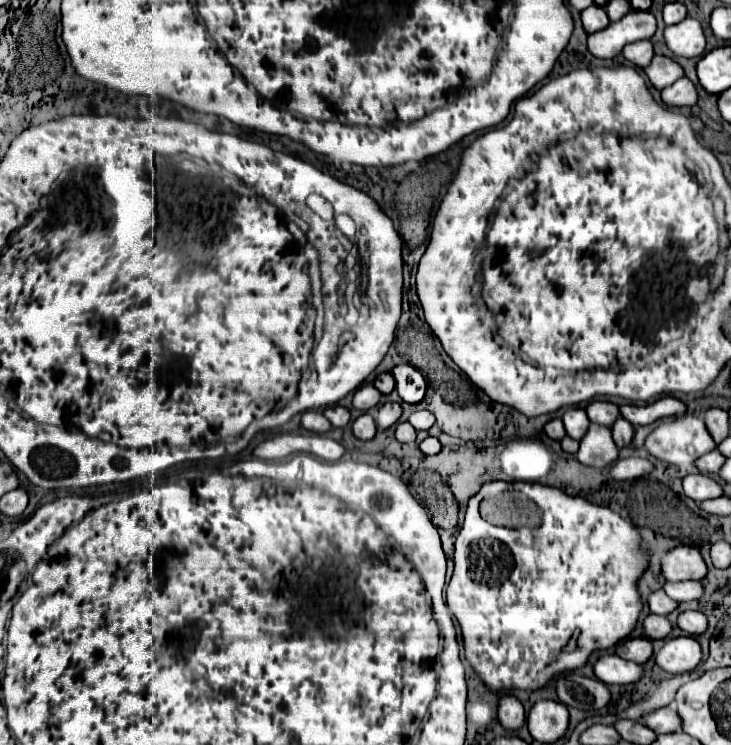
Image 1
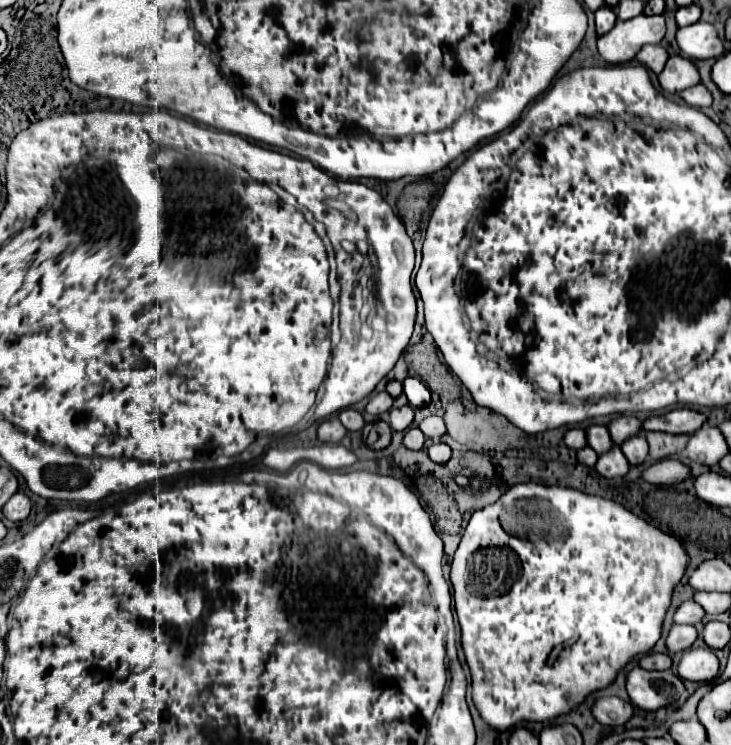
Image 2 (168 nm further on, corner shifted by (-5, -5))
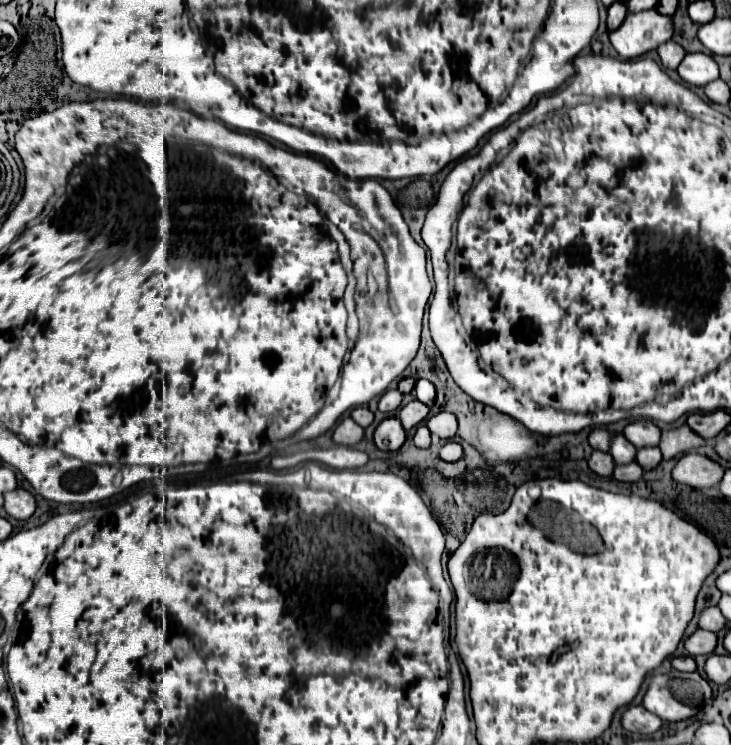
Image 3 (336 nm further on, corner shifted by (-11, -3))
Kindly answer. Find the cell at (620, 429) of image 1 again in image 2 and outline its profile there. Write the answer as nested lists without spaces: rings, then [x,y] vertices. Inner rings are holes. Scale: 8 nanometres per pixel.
[[[632,436],[632,438],[626,440],[620,448],[622,448],[624,456],[628,458],[628,462],[630,462],[632,466],[642,464],[642,462],[646,460],[646,456],[648,456],[648,442],[646,442],[646,438],[642,438],[642,436]]]

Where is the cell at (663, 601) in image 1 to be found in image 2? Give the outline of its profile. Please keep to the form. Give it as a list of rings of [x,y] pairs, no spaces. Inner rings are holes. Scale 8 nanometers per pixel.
[[[684,602],[678,610],[676,610],[676,614],[674,614],[674,622],[676,624],[698,624],[698,622],[702,622],[702,618],[706,616],[706,612],[702,610],[702,606],[698,606],[696,602]]]

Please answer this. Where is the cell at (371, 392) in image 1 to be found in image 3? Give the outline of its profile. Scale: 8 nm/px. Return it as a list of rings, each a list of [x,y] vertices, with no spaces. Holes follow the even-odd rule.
[[[388,390],[388,392],[384,392],[384,396],[380,398],[378,410],[380,410],[380,412],[394,412],[396,408],[400,408],[400,402],[402,402],[402,394],[400,394],[398,390]]]

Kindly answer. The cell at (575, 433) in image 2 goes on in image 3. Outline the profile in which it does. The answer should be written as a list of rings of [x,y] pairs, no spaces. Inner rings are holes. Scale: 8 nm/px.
[[[594,428],[590,434],[588,434],[588,444],[594,448],[594,450],[608,450],[610,448],[610,432],[604,430],[604,428]]]

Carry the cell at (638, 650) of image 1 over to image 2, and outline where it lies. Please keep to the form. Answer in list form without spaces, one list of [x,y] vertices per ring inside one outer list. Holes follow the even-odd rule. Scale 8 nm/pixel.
[[[646,654],[640,660],[640,666],[646,670],[668,670],[672,668],[672,658],[668,654]]]

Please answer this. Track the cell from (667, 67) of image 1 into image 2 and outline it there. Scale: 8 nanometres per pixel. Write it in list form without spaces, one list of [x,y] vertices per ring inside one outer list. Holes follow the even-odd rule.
[[[670,56],[670,60],[666,62],[666,68],[658,76],[658,80],[664,90],[674,94],[674,92],[682,92],[682,90],[698,84],[700,74],[692,60],[684,58],[684,56]]]

